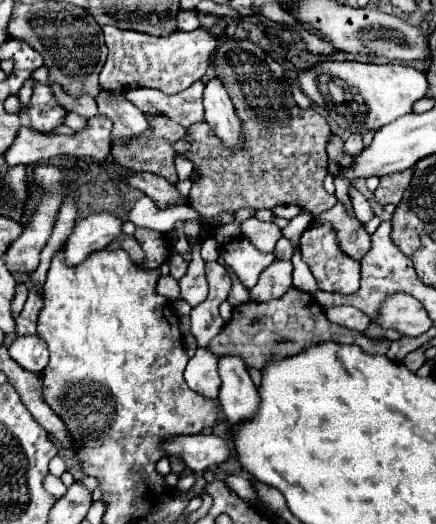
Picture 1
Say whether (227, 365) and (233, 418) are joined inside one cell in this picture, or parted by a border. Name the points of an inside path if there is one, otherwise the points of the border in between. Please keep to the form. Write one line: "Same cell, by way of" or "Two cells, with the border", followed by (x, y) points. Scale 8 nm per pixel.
Same cell, by way of (227, 375)

